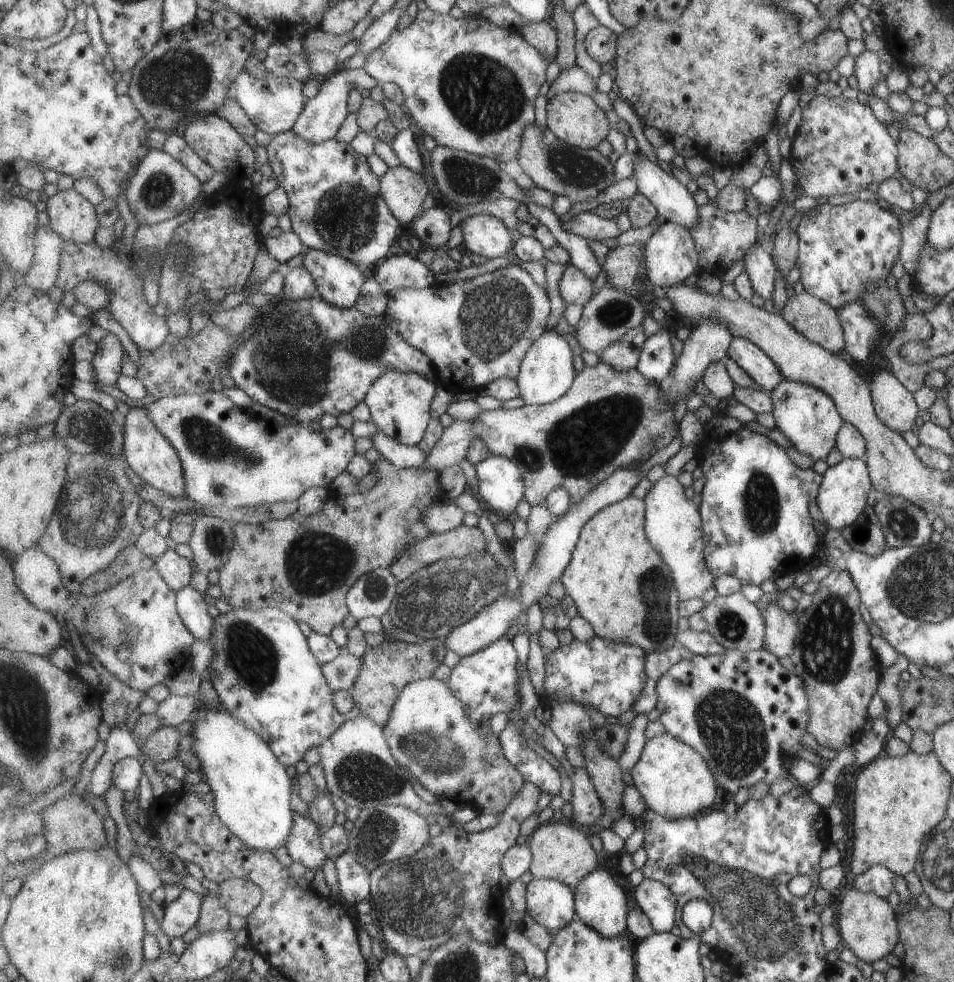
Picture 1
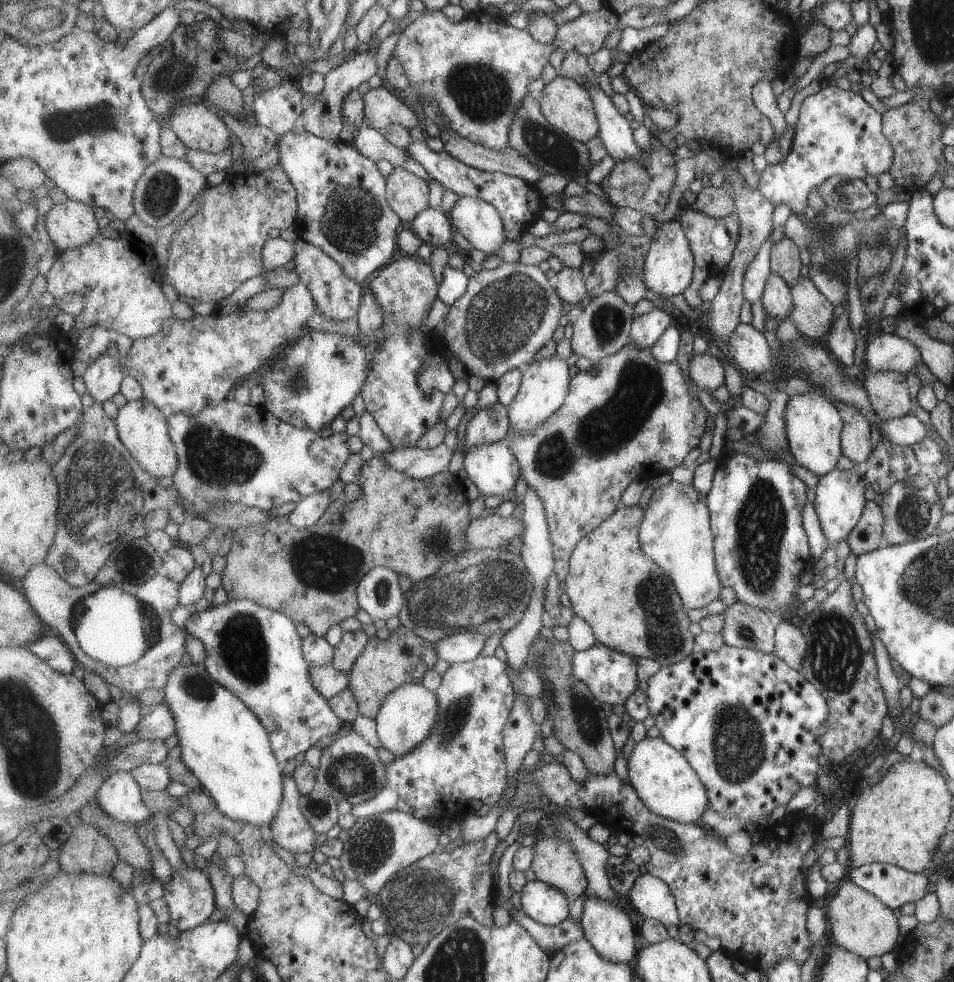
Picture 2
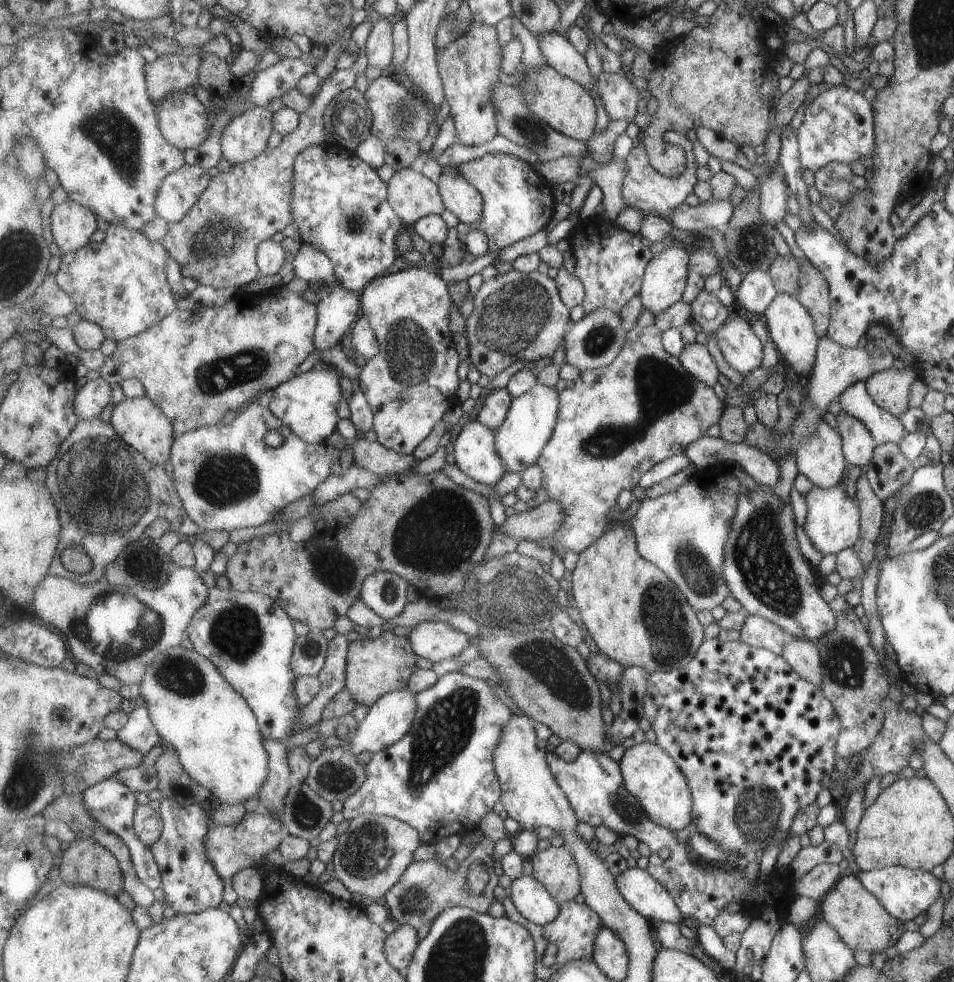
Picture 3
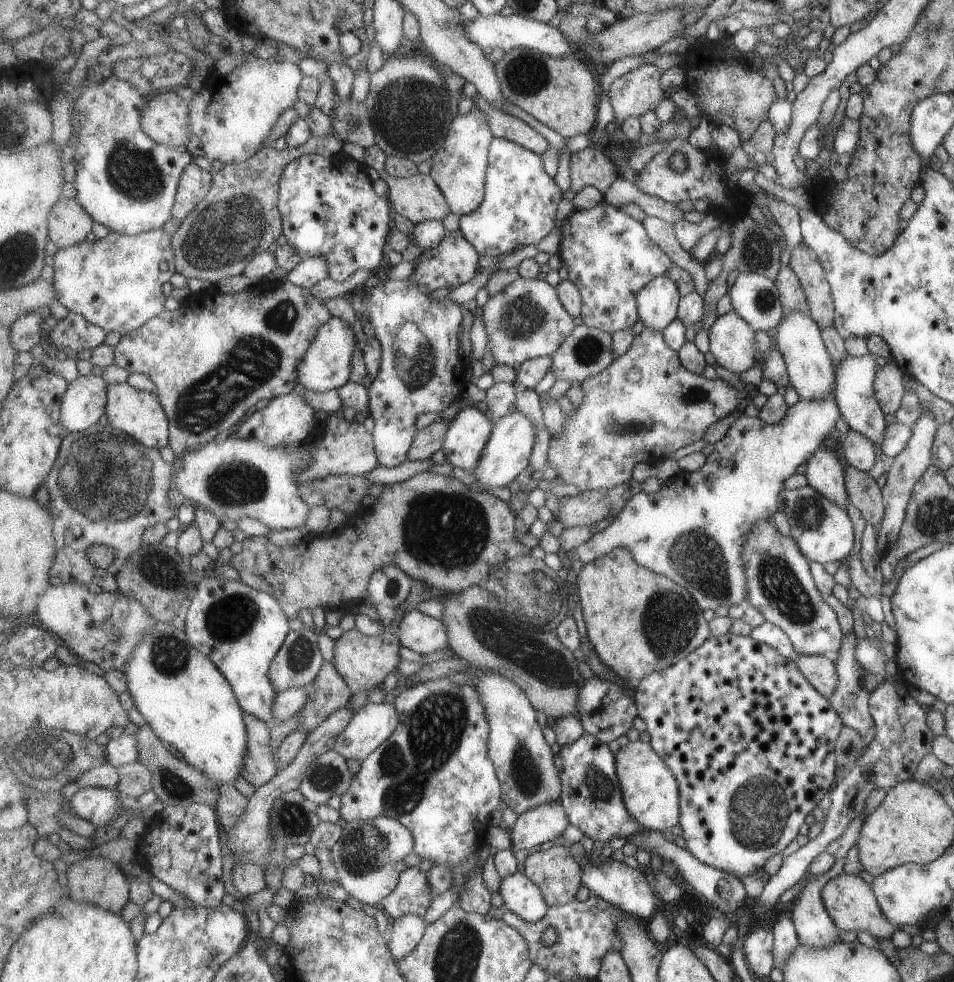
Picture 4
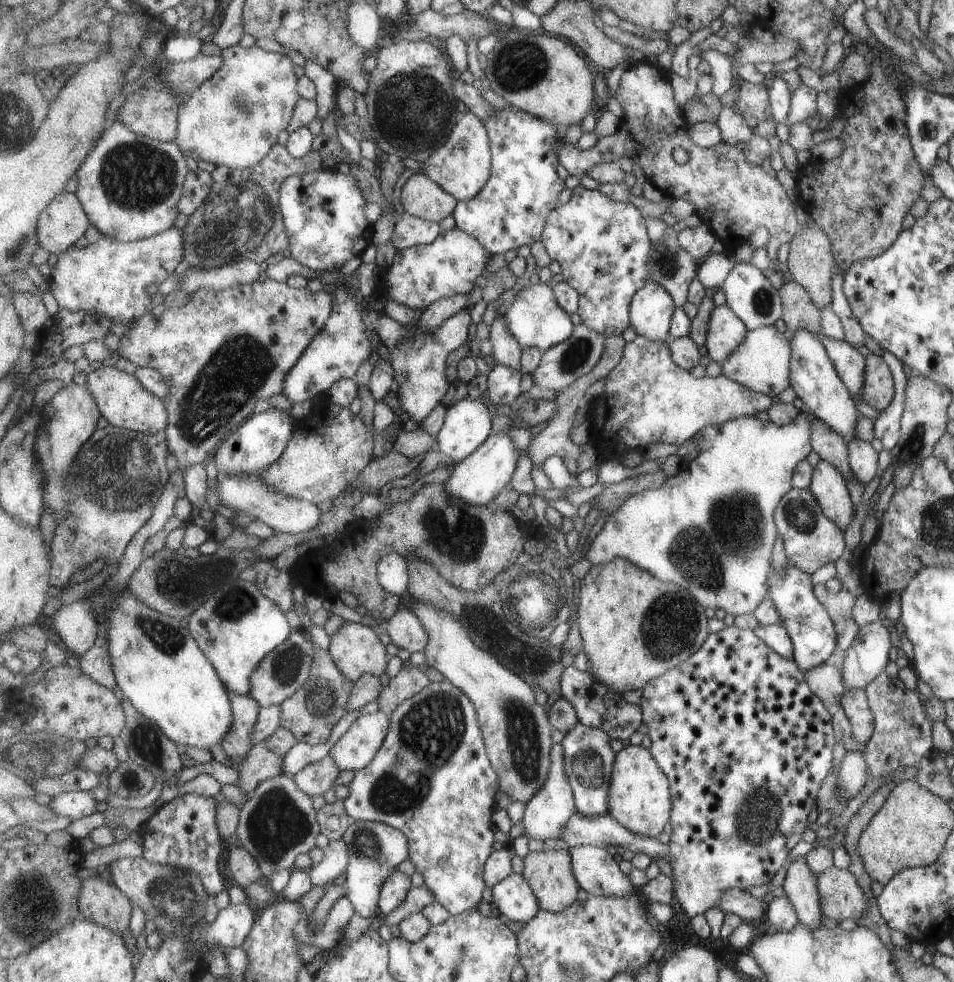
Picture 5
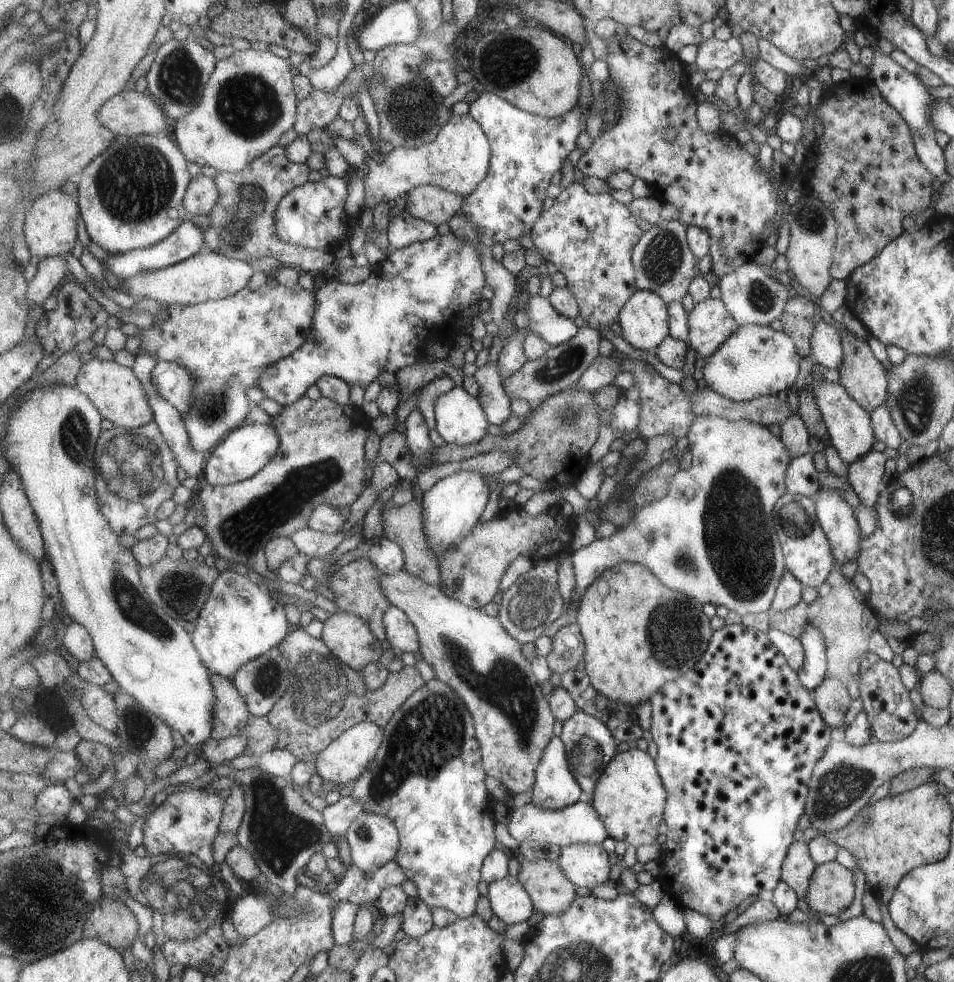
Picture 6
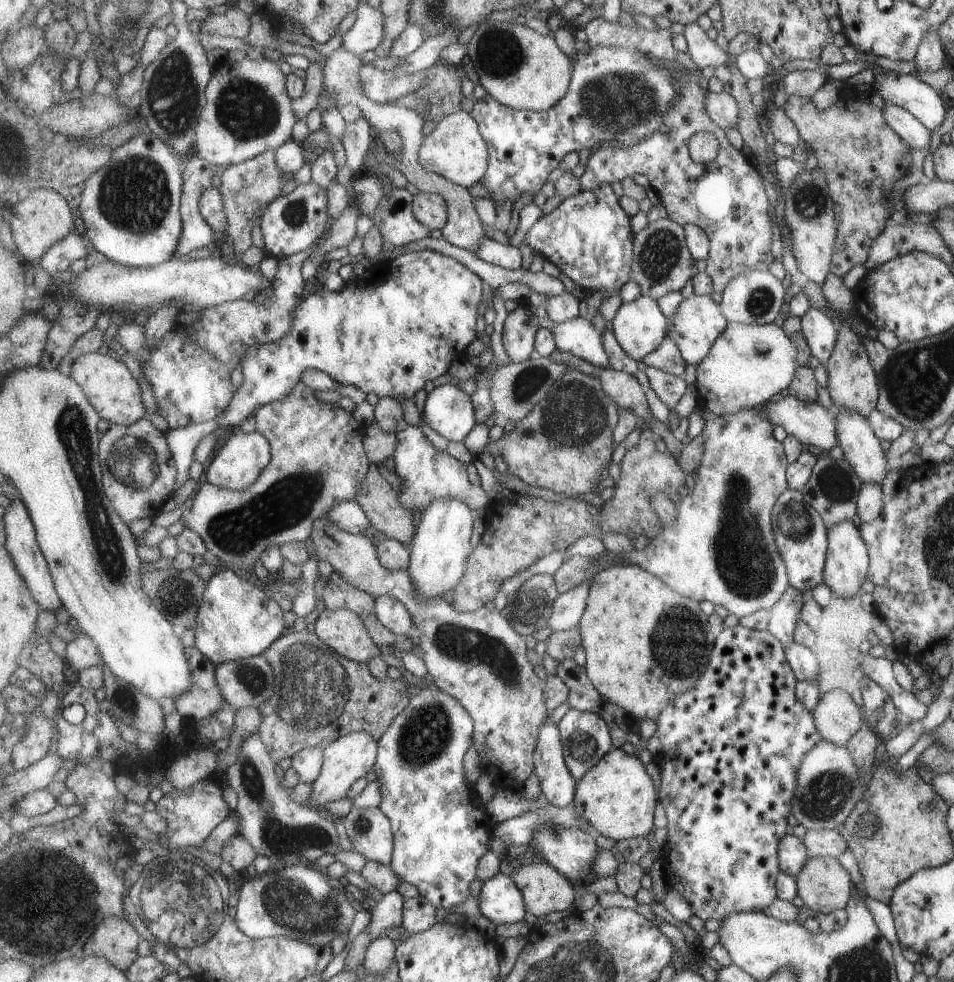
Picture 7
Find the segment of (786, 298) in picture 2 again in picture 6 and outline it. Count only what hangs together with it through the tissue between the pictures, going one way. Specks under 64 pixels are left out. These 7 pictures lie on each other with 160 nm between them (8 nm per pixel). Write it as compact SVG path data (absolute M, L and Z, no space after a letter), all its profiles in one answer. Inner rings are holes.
M815 363L809 376L805 378L803 389L812 394L815 404L821 413L827 436L827 445L833 446L837 452L837 456L845 466L855 463L857 459L869 454L871 444L875 442L873 433L871 432L872 422L869 422L869 415L863 410L858 401L853 400L845 389L837 382L825 382L823 378L813 378Z

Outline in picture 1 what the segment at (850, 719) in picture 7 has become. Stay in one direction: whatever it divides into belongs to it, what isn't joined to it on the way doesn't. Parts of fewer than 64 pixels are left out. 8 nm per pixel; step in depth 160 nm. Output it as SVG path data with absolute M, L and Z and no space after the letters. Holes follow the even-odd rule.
M773 603L767 606L765 615L768 626L765 648L770 650L773 654L776 654L780 659L787 658L792 654L794 644L797 640L796 614L786 612L781 606L777 606L777 604Z

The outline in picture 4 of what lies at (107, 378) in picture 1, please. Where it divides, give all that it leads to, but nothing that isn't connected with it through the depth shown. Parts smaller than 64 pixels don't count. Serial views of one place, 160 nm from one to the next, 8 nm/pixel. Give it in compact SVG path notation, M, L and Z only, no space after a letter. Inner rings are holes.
M73 375L62 400L60 413L62 423L69 433L88 429L106 414L108 384L100 376Z

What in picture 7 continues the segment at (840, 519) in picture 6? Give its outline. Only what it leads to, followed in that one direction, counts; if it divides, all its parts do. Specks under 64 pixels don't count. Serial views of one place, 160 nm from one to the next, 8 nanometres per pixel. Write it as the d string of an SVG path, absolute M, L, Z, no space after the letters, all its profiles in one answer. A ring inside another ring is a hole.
M850 520L838 522L827 529L827 558L824 560L823 584L841 598L851 598L865 582L867 570L867 545L860 536L859 528Z

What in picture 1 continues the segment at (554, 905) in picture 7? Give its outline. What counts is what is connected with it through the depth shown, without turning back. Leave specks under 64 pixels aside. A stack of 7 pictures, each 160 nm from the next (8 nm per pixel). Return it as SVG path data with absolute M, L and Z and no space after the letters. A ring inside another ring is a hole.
M569 821L547 822L539 824L528 843L532 850L532 867L530 868L535 879L557 879L572 887L578 884L599 866L597 852L593 850L589 837L585 836L579 828L574 829Z

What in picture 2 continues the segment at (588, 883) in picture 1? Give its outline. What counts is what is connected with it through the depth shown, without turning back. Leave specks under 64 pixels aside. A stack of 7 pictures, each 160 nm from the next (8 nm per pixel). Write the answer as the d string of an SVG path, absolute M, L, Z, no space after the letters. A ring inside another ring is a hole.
M586 897L581 922L586 938L601 956L614 963L634 965L638 956L637 943L640 938L635 938L635 926L631 922L631 916L619 904L596 897Z

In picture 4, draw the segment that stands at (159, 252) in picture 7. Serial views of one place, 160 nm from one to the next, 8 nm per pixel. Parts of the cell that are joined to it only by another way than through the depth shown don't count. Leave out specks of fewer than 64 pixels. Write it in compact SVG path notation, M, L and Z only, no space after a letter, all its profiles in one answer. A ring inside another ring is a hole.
M111 74L96 87L83 83L72 115L71 126L78 136L75 198L95 222L126 235L161 229L169 222L180 180L194 157L185 145L172 147L157 142L144 131L140 120L147 100L138 88ZM76 111L83 111L85 118Z

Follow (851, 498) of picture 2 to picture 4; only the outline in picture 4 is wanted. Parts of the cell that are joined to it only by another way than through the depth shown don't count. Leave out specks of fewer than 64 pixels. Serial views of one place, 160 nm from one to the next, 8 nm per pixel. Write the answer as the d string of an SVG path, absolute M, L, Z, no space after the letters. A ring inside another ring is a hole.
M808 484L802 487L783 489L779 506L785 506L789 516L789 537L810 563L824 565L843 559L853 546L853 528L844 508L834 505L812 489Z

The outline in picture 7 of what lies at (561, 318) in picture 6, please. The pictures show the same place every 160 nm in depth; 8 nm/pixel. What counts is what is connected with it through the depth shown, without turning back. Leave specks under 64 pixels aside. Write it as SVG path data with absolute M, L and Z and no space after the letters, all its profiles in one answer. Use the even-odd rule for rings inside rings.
M575 317L551 328L557 349L570 352L593 366L611 369L600 330L587 317Z

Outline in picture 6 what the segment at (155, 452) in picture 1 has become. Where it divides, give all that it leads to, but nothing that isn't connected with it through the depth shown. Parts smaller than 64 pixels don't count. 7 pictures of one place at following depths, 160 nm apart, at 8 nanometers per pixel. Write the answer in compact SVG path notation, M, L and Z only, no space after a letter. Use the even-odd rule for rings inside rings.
M93 358L83 364L75 386L89 396L103 418L110 420L114 426L134 429L154 421L147 393L132 367Z

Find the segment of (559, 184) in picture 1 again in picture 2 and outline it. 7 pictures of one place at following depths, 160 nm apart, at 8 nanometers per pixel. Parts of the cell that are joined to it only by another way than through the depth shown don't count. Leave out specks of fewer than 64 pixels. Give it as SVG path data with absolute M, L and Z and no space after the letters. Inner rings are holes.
M531 95L523 99L523 104L514 116L510 127L509 146L517 149L545 174L561 174L567 179L582 179L581 175L585 175L587 166L592 162L589 159L588 145L553 126L543 114L539 98L533 98Z

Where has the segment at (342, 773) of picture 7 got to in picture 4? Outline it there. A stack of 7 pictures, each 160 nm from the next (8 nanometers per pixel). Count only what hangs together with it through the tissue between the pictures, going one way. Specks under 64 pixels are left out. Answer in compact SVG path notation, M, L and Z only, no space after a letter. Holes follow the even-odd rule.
M367 704L359 709L339 736L334 749L346 759L362 763L396 731L400 712L393 704Z

